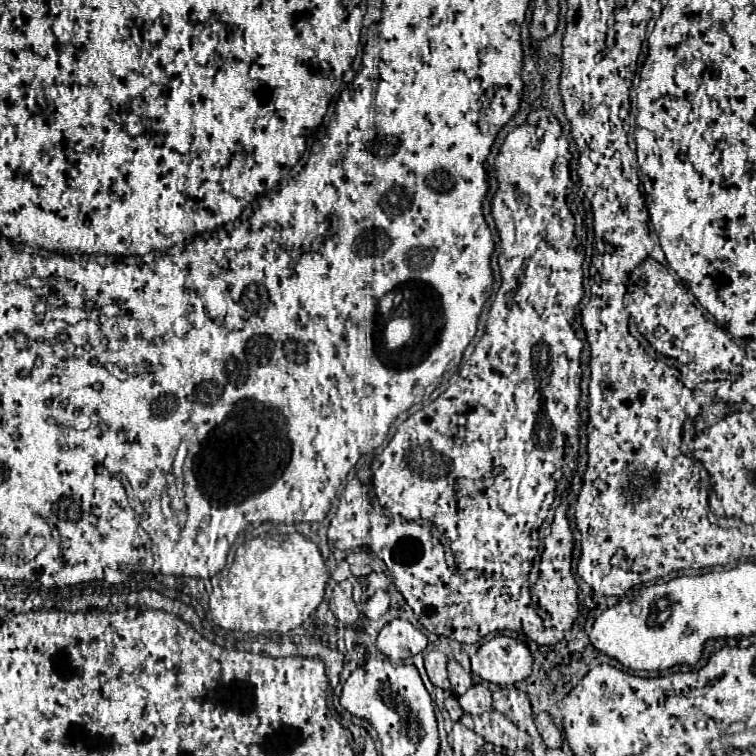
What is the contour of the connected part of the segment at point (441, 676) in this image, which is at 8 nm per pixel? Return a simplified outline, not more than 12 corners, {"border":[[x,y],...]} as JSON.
{"border":[[433,649],[425,669],[435,687],[449,687],[447,655]]}

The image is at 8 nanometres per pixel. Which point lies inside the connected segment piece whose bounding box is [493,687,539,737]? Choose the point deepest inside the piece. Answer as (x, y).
(512, 702)

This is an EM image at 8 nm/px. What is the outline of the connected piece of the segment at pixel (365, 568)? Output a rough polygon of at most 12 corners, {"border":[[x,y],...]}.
{"border":[[351,551],[345,557],[355,577],[369,575],[375,567],[367,551]]}

